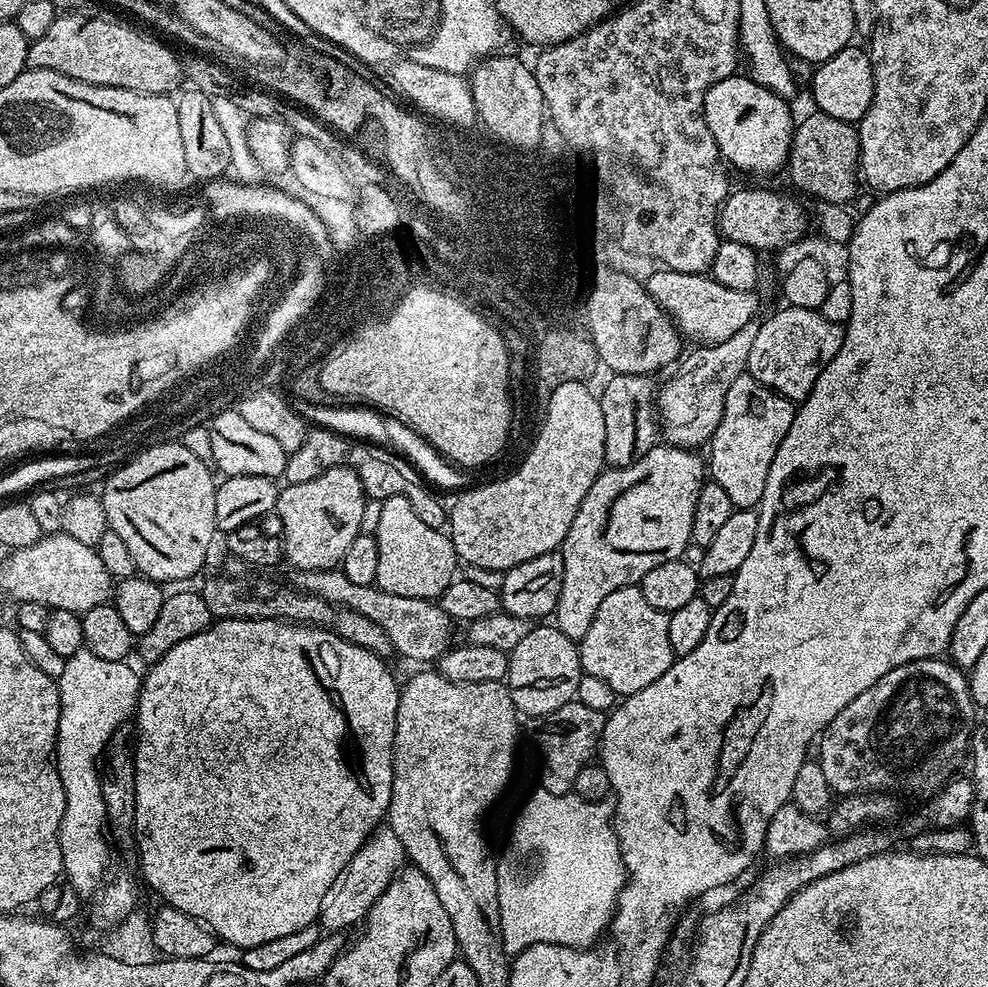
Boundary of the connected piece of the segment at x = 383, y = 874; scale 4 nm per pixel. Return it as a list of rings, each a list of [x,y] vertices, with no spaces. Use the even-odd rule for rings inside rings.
[[[387,826],[377,827],[354,854],[354,858],[350,858],[338,878],[334,878],[330,890],[326,890],[318,917],[321,929],[328,934],[340,934],[345,931],[343,928],[348,928],[351,924],[359,925],[374,906],[374,902],[378,902],[378,898],[392,885],[396,873],[405,864],[404,847],[398,834],[394,834],[394,830]]]

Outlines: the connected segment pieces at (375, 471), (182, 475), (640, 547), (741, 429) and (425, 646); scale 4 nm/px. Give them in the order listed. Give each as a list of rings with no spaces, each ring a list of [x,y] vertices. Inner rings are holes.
[[[313,427],[304,440],[304,445],[289,455],[284,467],[283,479],[290,484],[310,482],[310,478],[318,478],[327,468],[347,466],[362,482],[364,495],[369,501],[383,502],[391,496],[404,496],[410,502],[410,506],[414,506],[418,518],[426,522],[426,526],[443,529],[449,523],[450,512],[447,507],[443,508],[436,501],[435,494],[437,493],[431,487],[421,483],[411,471],[403,472],[394,461],[387,460],[383,454],[385,455],[379,447],[367,442],[357,442],[349,437],[341,436],[339,432],[332,432],[329,428]]]
[[[165,442],[136,452],[115,471],[117,472],[105,482],[104,492],[102,491],[105,514],[108,528],[116,532],[118,538],[122,538],[122,542],[126,542],[130,558],[134,558],[136,563],[136,572],[157,582],[190,579],[203,566],[204,559],[212,548],[212,539],[218,536],[218,484],[215,479],[212,481],[213,469],[206,463],[205,457],[196,457],[181,442]]]
[[[657,446],[651,448],[646,455],[639,456],[630,466],[625,468],[608,468],[601,472],[600,477],[594,482],[594,486],[590,486],[590,490],[586,494],[586,498],[582,502],[582,506],[578,510],[578,514],[574,518],[574,522],[570,526],[570,530],[566,534],[562,545],[564,554],[562,594],[558,594],[558,606],[554,613],[554,624],[555,627],[560,629],[562,634],[566,634],[566,638],[577,642],[583,640],[586,630],[590,630],[590,626],[594,622],[594,614],[598,614],[598,606],[602,606],[603,600],[609,594],[614,594],[614,590],[622,590],[623,588],[639,585],[640,580],[646,578],[646,574],[650,574],[650,570],[654,570],[654,566],[662,566],[662,562],[679,560],[685,555],[684,551],[690,548],[692,544],[692,527],[694,526],[694,508],[698,506],[698,496],[706,482],[705,461],[701,457],[699,460],[696,455],[695,451],[686,448]]]
[[[745,374],[730,382],[722,422],[718,422],[718,430],[712,435],[706,464],[711,479],[726,490],[737,509],[752,510],[759,505],[766,490],[770,462],[774,462],[774,454],[790,430],[793,415],[793,401],[773,392],[765,384],[759,384],[752,376]]]
[[[342,570],[326,572],[300,572],[299,587],[335,606],[337,609],[358,610],[358,614],[378,622],[386,630],[388,641],[397,653],[401,652],[408,660],[439,661],[448,651],[452,640],[454,621],[440,609],[439,603],[422,598],[406,598],[398,594],[384,592],[375,586],[354,586]]]

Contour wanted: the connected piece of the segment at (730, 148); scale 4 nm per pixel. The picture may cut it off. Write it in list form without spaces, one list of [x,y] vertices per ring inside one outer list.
[[[733,74],[718,82],[704,97],[702,112],[721,155],[740,168],[768,172],[776,159],[789,150],[794,129],[786,100],[747,75]]]

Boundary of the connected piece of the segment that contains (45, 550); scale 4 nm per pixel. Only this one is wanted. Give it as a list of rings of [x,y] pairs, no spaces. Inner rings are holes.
[[[65,534],[41,535],[38,542],[25,548],[9,551],[6,558],[16,558],[18,572],[20,572],[20,562],[22,562],[22,572],[26,574],[26,580],[28,580],[28,596],[32,596],[32,602],[34,598],[38,598],[38,603],[45,604],[49,610],[61,608],[83,614],[94,606],[105,603],[114,592],[113,577],[109,576],[106,566],[102,566],[102,560],[98,558],[95,547],[84,545],[78,542],[78,539]]]

